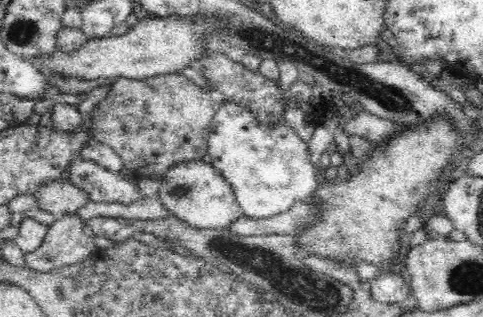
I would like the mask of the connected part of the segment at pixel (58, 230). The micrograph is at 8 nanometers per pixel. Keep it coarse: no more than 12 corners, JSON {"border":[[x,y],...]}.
{"border":[[76,214],[56,217],[24,268],[48,273],[85,260],[94,235]]}

